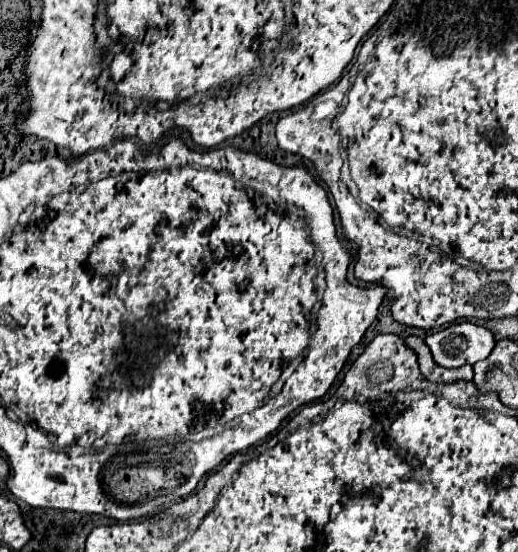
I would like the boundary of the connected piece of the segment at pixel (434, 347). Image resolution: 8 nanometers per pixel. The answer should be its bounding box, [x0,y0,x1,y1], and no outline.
[426,322,496,368]

